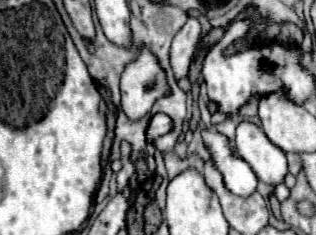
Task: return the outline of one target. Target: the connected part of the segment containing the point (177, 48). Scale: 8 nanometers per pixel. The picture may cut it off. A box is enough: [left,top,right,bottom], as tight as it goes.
[170,18,202,80]

